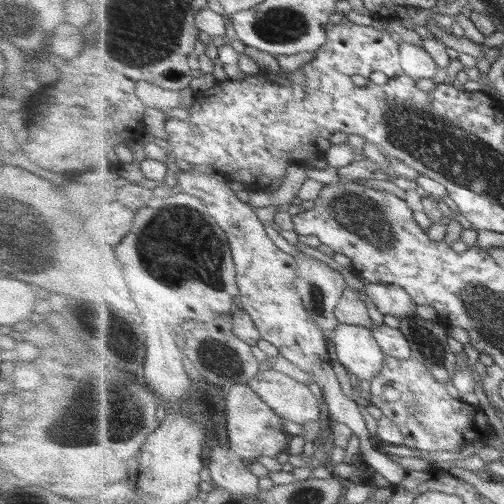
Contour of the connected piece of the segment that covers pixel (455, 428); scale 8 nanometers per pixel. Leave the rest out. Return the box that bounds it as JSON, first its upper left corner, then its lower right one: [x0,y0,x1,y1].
[372,353,494,452]

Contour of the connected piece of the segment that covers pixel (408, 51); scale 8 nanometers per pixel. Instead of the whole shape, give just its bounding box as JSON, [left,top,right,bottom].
[401,42,439,80]

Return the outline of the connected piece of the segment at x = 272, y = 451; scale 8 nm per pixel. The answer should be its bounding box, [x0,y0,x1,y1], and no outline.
[226,384,292,462]

